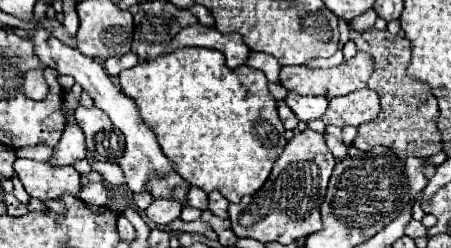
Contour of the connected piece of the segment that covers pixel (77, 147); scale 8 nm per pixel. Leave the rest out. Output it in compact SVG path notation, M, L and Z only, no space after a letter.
M67 126L53 150L55 154L47 160L47 164L51 166L71 166L75 160L83 160L87 154L87 148L79 126Z

